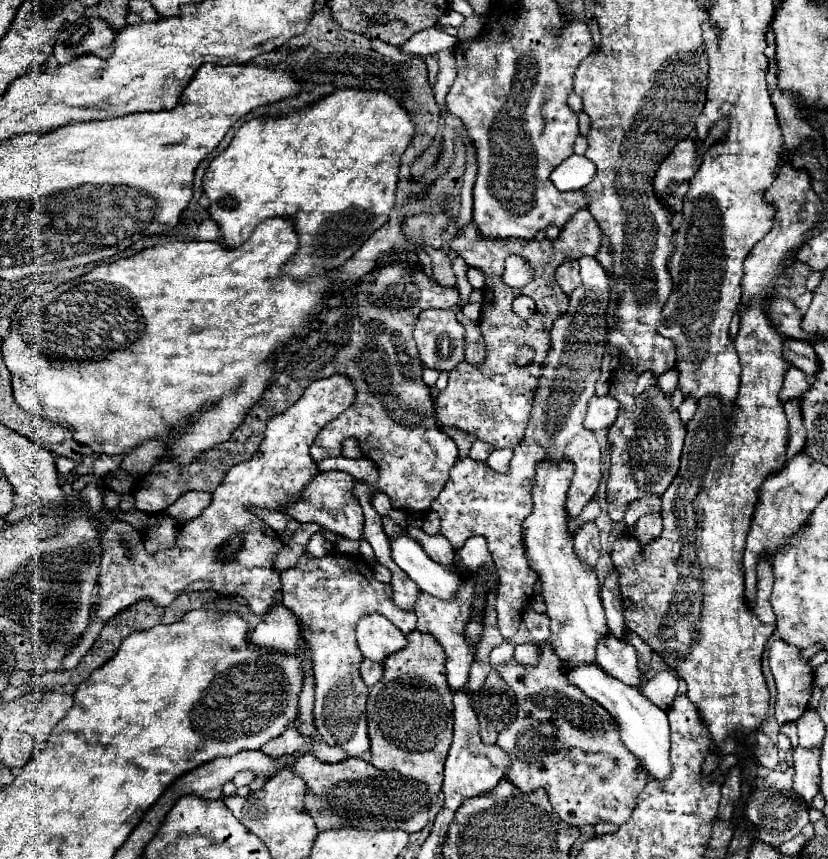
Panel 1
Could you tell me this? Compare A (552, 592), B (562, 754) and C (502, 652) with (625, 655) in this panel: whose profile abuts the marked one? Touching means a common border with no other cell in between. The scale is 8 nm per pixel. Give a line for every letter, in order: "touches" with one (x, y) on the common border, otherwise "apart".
A: touches (598, 646)
B: apart
C: apart

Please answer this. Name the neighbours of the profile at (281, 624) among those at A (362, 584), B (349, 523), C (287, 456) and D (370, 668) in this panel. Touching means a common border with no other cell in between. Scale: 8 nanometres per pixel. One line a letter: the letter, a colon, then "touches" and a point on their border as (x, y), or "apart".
A: touches (294, 616)
B: apart
C: touches (265, 613)
D: apart

